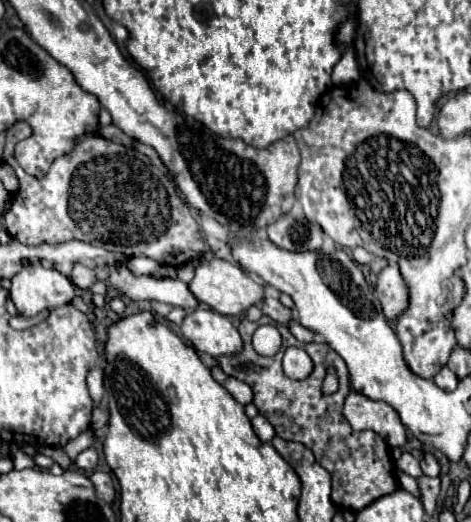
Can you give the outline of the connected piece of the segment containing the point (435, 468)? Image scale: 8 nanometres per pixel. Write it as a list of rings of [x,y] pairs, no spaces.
[[[423,453],[421,469],[423,469],[423,473],[429,475],[429,477],[437,477],[437,475],[439,475],[439,463],[437,463],[437,459],[435,459],[431,453]]]

